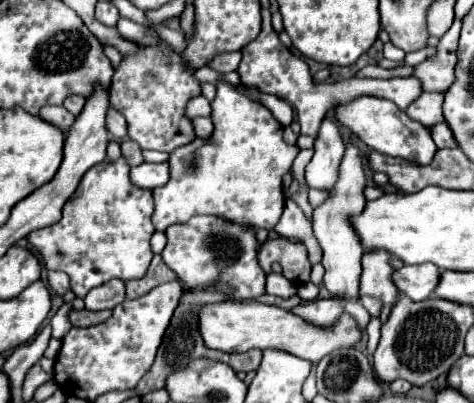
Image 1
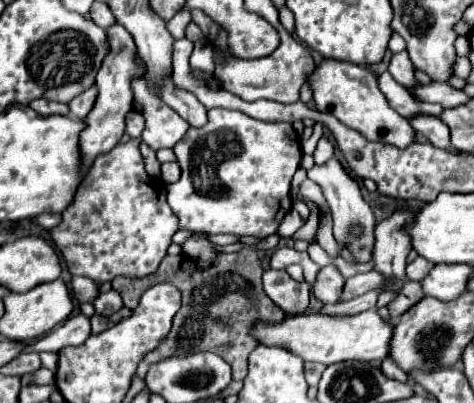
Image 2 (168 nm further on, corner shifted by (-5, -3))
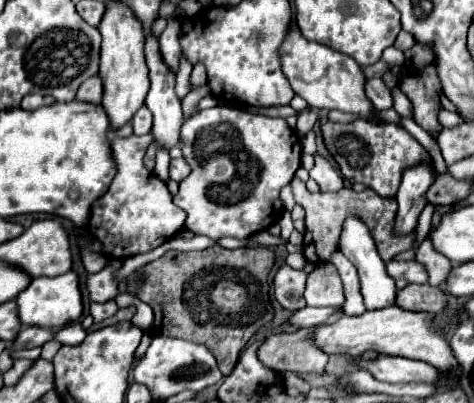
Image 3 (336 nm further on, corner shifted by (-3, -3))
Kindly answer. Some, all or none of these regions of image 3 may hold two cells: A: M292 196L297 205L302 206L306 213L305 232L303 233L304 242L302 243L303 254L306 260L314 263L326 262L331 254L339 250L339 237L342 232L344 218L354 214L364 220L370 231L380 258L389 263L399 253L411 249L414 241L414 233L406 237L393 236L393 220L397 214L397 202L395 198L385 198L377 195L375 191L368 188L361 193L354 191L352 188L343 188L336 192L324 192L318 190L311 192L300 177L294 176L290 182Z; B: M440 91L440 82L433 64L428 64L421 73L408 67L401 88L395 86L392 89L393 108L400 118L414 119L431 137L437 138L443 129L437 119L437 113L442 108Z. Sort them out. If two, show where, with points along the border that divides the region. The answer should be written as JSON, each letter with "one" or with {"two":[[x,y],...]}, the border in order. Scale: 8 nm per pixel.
{"A":"one","B":{"two":[[401,88],[411,102],[413,118]]}}

